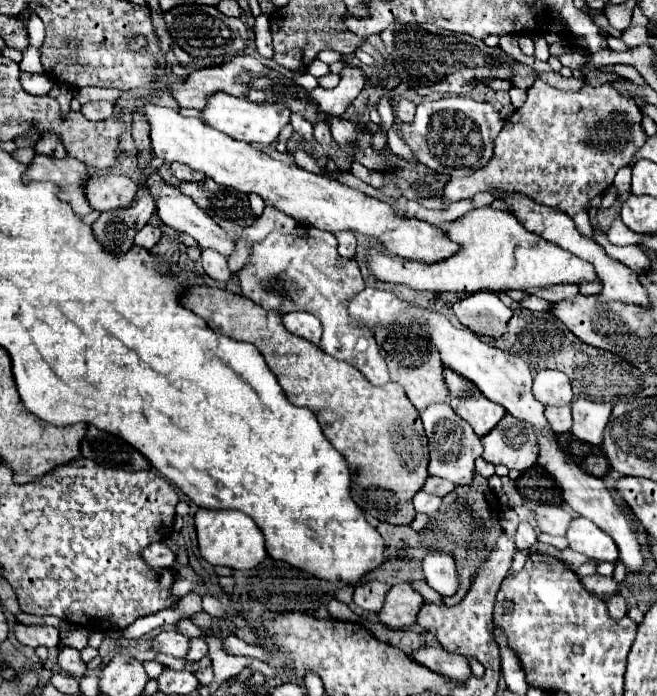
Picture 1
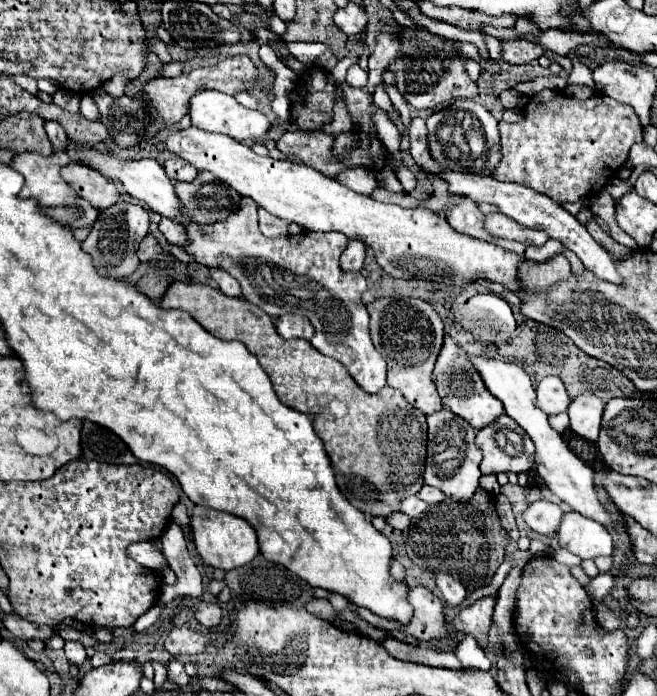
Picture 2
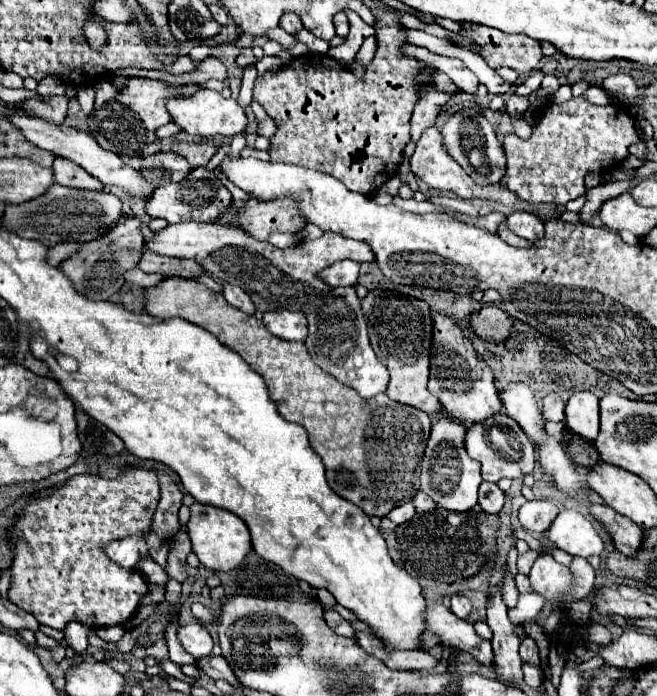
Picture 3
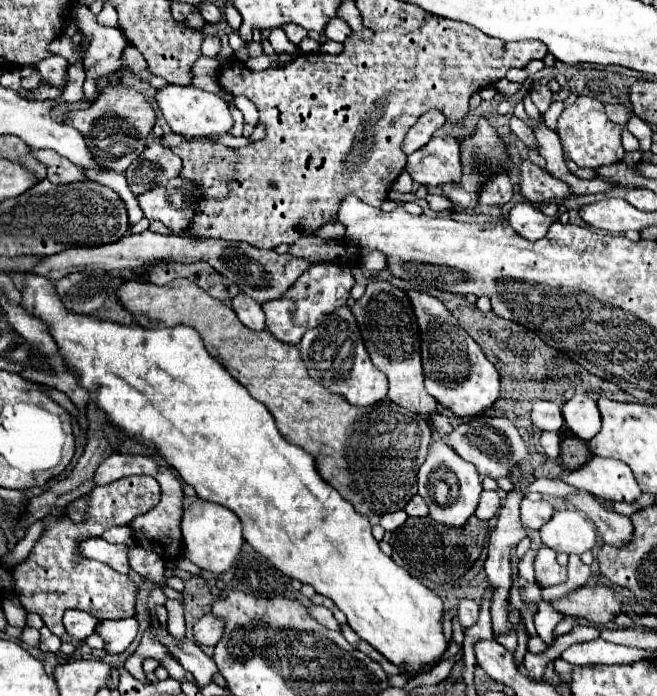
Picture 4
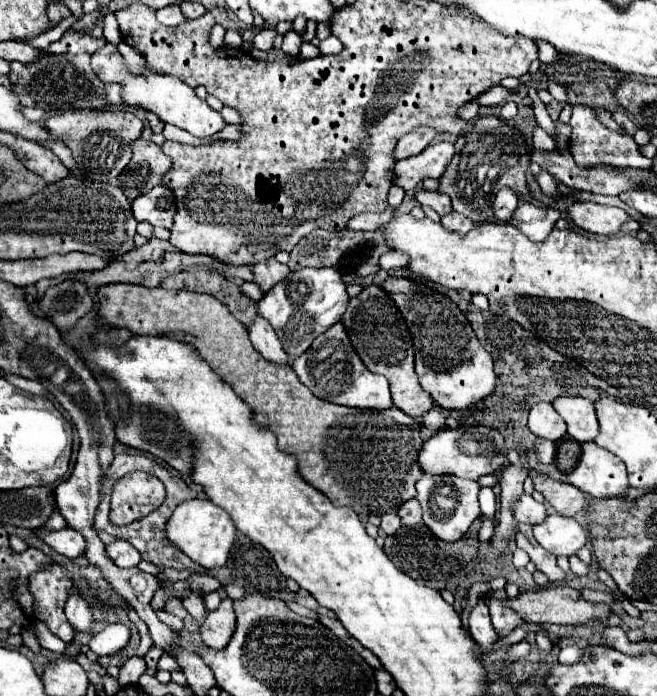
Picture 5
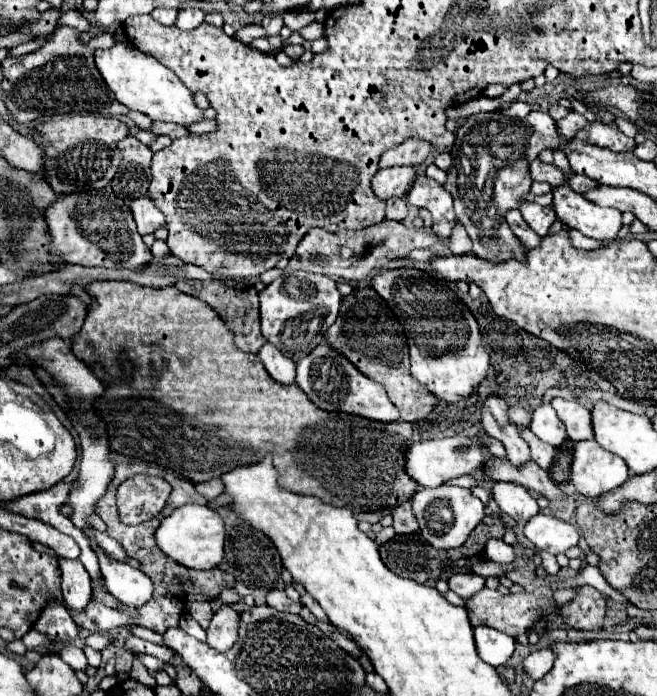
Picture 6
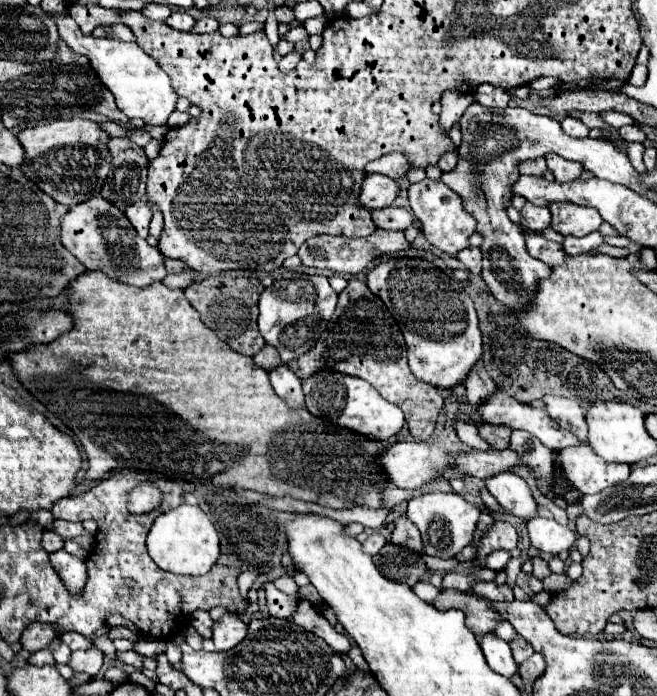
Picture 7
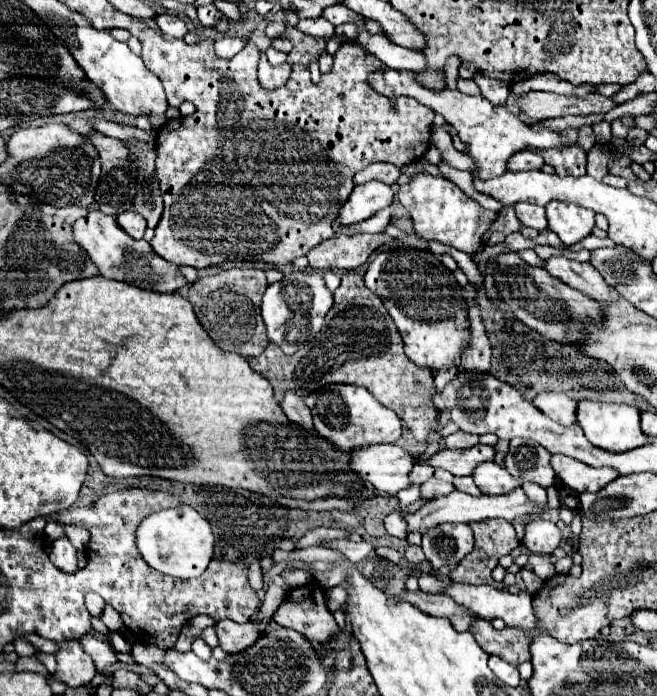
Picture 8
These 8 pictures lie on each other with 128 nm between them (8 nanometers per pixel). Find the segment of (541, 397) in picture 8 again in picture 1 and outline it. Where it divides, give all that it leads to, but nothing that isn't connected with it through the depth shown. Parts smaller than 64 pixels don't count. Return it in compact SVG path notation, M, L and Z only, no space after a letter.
M584 398L574 400L572 402L572 418L574 418L572 434L578 440L600 446L606 424L610 420L610 412L612 412L612 404L608 404L608 402L596 404L596 402L590 402Z

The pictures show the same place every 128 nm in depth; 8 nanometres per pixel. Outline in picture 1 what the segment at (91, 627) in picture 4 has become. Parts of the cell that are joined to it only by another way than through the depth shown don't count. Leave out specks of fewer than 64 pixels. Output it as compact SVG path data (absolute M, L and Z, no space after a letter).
M64 648L64 650L58 654L58 664L60 664L60 668L62 668L66 674L74 676L76 680L80 680L80 678L86 674L86 664L82 662L80 652L74 650L74 648Z

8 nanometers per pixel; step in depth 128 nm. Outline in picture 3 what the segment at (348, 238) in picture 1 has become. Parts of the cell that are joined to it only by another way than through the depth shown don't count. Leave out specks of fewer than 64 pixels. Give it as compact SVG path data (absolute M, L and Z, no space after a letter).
M340 260L340 262L332 264L332 266L328 266L322 272L322 278L330 286L352 286L358 280L358 272L360 272L360 262Z

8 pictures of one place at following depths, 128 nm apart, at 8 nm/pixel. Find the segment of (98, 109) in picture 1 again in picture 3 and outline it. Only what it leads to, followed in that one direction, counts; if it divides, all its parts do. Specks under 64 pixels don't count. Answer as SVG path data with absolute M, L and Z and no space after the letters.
M94 87L80 89L76 98L78 99L78 102L80 102L82 110L84 110L86 114L90 114L90 112L92 112L92 106L94 106L95 102Z

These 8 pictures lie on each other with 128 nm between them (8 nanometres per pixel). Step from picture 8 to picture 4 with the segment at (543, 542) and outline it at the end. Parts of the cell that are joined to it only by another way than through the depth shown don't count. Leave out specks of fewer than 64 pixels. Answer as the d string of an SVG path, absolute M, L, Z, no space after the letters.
M560 510L540 528L540 538L556 552L580 556L596 546L596 528L578 510Z

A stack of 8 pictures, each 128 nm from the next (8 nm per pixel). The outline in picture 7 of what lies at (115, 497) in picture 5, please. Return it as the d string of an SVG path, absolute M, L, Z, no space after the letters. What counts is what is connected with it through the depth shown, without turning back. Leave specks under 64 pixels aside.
M140 482L128 494L128 510L132 514L148 514L162 502L162 490L152 482Z

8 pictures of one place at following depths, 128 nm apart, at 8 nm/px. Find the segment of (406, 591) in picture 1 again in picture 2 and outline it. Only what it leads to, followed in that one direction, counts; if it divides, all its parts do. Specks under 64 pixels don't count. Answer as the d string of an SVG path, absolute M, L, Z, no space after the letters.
M414 586L408 590L408 602L414 608L414 616L408 624L400 624L388 618L378 618L366 608L358 608L356 613L366 622L370 622L372 626L384 628L388 632L402 632L418 640L432 640L432 638L448 636L448 628L446 628L448 618L446 618L446 612L438 596L434 596L428 588Z

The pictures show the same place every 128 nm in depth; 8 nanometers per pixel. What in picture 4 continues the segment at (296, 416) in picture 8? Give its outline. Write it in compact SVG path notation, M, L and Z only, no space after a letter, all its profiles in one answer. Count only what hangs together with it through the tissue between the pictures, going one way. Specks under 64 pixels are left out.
M242 292L242 294L234 296L230 300L230 304L244 326L248 326L252 330L264 330L264 312L258 302L254 302L250 296L246 296Z

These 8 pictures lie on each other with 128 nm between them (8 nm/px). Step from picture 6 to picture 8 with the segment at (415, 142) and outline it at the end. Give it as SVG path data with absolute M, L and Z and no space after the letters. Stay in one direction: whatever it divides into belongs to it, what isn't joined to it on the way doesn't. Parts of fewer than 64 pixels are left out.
M374 162L370 166L366 166L364 170L360 170L356 176L354 176L354 182L356 184L364 184L364 182L370 182L370 180L380 180L384 184L396 184L400 176L400 168L394 166L394 164L388 164L388 162Z

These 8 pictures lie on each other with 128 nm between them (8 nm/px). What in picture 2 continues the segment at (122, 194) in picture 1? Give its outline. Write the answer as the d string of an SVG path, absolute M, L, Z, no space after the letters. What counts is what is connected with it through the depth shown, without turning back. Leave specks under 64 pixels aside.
M72 162L62 168L62 178L74 188L80 198L92 202L96 210L106 210L108 206L122 200L116 184L110 178L100 176L100 172L90 166Z

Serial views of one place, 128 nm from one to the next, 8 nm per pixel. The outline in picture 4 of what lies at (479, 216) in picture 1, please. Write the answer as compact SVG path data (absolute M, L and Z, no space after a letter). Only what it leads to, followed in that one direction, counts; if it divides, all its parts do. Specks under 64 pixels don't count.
M518 202L510 214L508 214L508 222L510 226L526 240L540 240L546 236L548 226L558 220L558 216L548 218L544 216L538 208L534 208L534 204L530 202Z

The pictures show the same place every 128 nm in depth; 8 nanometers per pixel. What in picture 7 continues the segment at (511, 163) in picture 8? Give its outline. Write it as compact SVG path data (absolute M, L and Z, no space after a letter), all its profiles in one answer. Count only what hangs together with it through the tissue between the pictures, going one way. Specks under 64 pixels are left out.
M536 158L536 160L528 160L528 162L520 162L518 170L520 170L520 174L526 174L526 176L544 176L544 172L548 168L546 168L544 158Z

